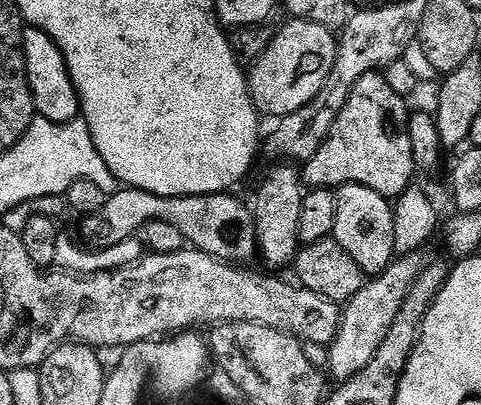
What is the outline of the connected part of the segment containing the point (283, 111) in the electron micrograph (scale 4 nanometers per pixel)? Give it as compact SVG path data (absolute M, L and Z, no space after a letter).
M292 19L281 31L277 30L270 45L247 72L248 92L252 94L252 104L261 116L268 118L269 115L272 121L279 121L310 105L334 69L337 42L333 32L327 31L322 25L301 19Z

